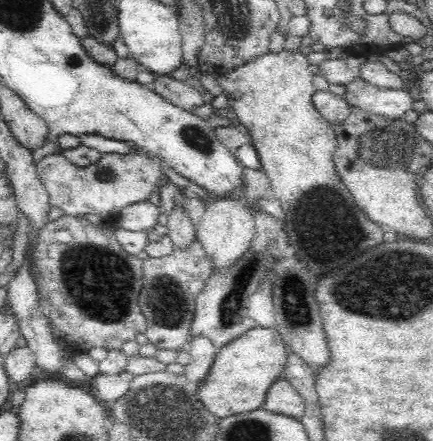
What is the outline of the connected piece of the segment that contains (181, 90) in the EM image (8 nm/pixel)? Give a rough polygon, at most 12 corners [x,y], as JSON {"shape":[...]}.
{"shape":[[158,78],[153,92],[186,112],[205,104],[186,84]]}

